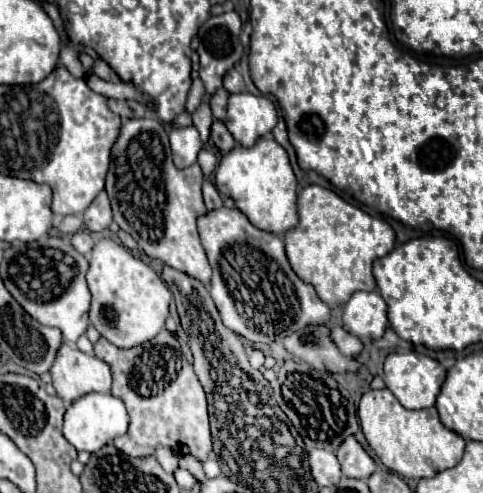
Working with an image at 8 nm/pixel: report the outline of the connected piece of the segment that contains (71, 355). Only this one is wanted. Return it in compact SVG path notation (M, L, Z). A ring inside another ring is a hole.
M62 342L50 374L58 396L66 402L74 402L88 392L110 392L112 386L110 366L68 342Z

